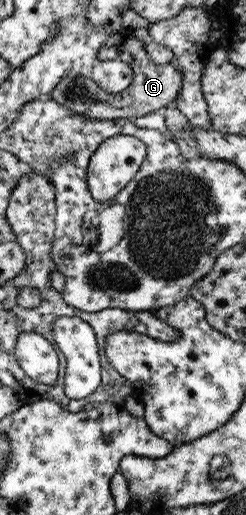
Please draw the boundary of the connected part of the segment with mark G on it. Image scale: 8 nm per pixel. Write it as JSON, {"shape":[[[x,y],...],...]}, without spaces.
{"shape":[[[119,32],[113,33],[99,49],[99,60],[123,60],[134,72],[132,83],[121,92],[111,93],[103,90],[94,80],[88,76],[68,76],[64,78],[52,90],[51,99],[60,105],[73,110],[77,116],[87,116],[92,119],[115,120],[153,114],[155,110],[164,110],[166,107],[174,107],[182,87],[182,70],[178,62],[173,58],[167,64],[154,64],[144,49],[144,44],[134,35]]]}

